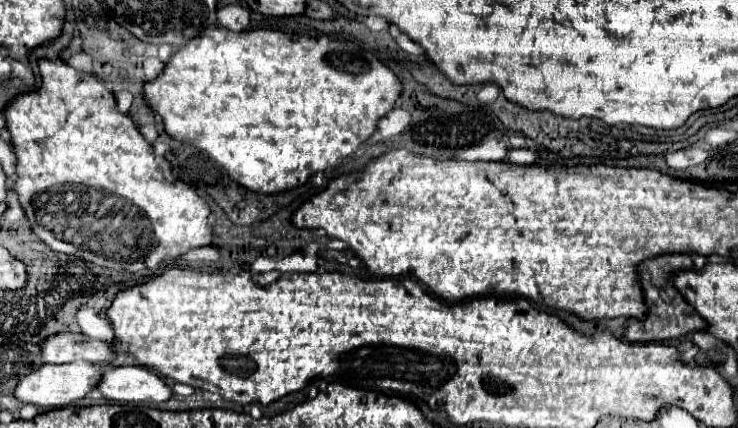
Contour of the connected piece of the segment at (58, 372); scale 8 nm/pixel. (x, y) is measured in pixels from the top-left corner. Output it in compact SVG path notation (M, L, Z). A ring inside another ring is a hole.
M78 360L70 364L44 364L42 368L34 370L32 374L20 380L20 384L16 386L16 398L28 404L42 406L42 408L68 406L86 398L86 394L98 386L98 380L102 380L102 368L98 368L92 362Z

